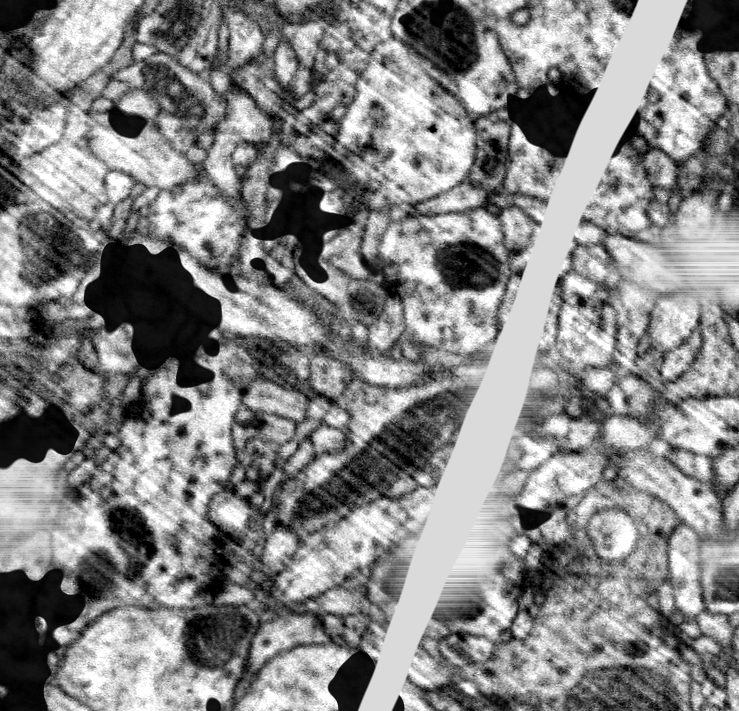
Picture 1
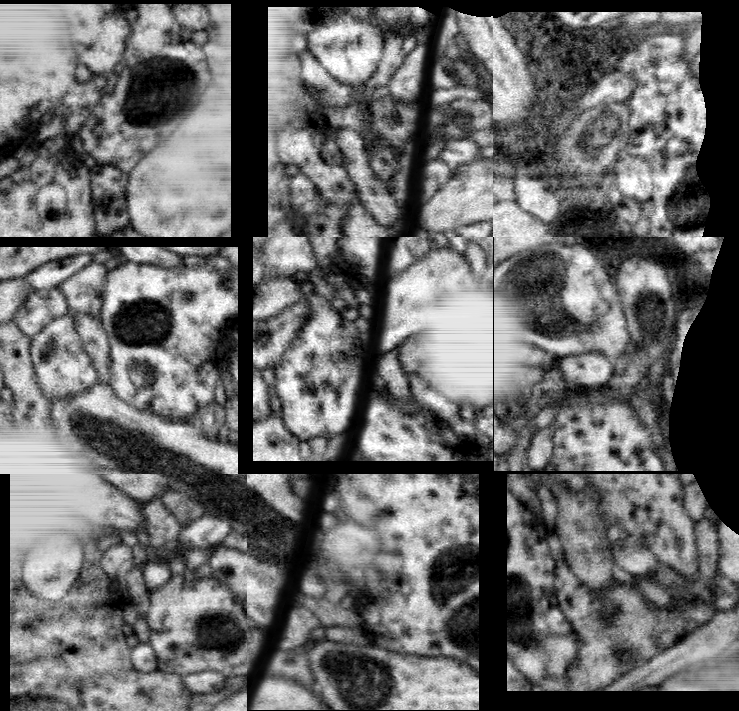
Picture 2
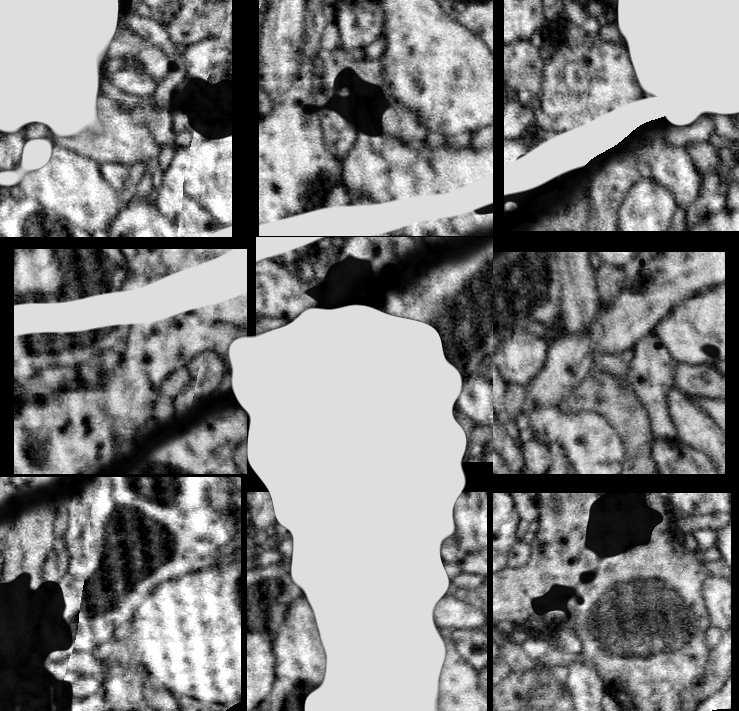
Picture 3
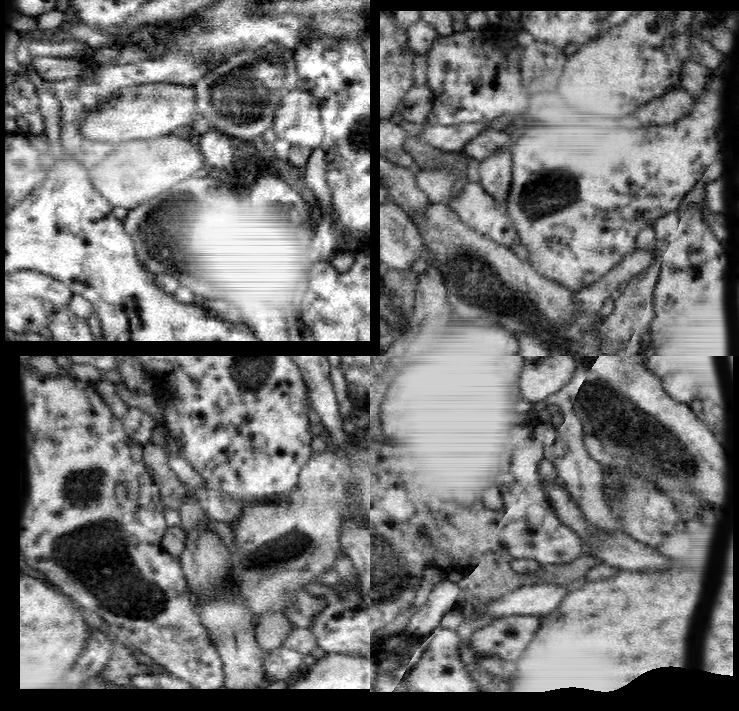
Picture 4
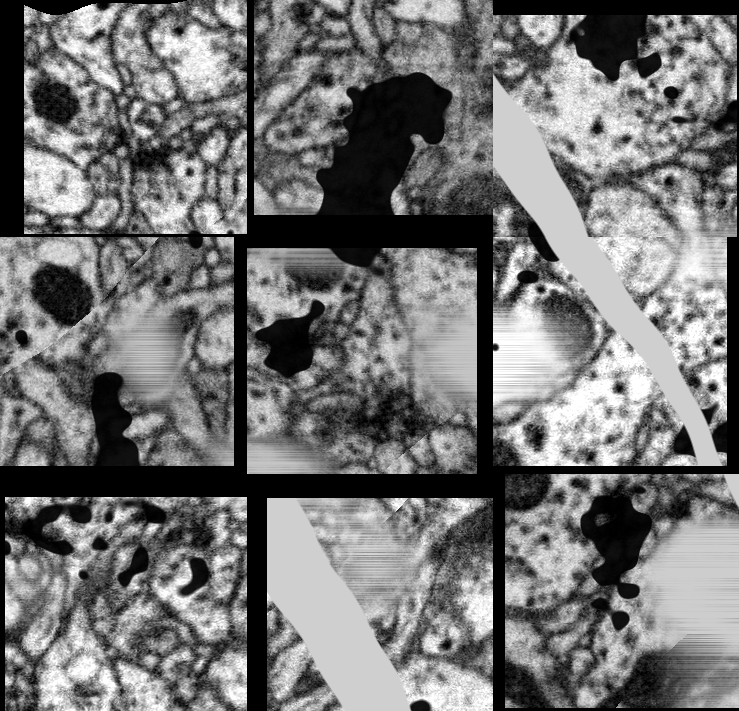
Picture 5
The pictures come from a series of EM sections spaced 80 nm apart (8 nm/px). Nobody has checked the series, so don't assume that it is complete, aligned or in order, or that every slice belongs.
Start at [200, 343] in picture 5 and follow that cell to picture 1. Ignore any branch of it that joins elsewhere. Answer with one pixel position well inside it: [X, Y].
[676, 316]

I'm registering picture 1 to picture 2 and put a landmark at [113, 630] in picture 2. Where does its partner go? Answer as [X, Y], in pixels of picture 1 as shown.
[549, 596]

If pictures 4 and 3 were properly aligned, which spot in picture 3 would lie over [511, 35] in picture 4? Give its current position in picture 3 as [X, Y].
[552, 37]

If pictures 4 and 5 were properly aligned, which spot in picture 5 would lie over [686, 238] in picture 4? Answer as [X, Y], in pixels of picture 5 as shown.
[379, 327]

